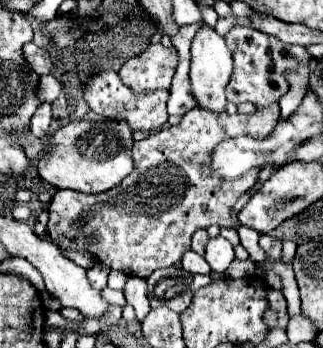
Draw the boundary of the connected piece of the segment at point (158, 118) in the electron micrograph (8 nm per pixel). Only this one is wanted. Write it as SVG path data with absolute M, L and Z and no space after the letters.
M105 70L99 72L97 76L89 76L87 80L83 80L83 100L87 102L87 106L103 116L103 118L113 118L113 120L125 120L131 130L157 130L167 122L167 110L165 110L165 102L169 98L169 90L167 92L151 92L151 96L135 96L131 92L131 88L127 88L119 74L115 70Z

